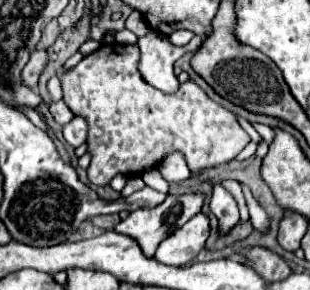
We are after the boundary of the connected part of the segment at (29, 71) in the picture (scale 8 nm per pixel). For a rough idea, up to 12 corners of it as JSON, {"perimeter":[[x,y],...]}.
{"perimeter":[[32,52],[20,74],[22,84],[36,90],[38,76],[48,56]]}

